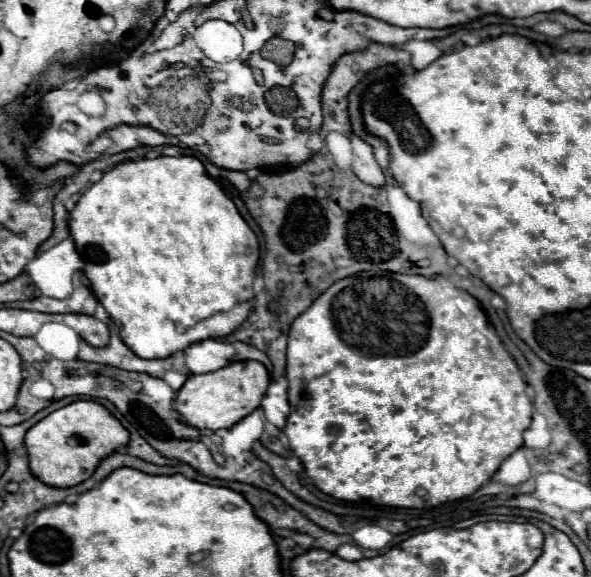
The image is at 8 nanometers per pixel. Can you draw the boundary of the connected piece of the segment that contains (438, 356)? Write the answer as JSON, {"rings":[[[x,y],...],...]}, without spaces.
{"rings":[[[384,274],[376,278],[348,276],[344,280],[338,280],[292,322],[286,354],[286,378],[292,412],[284,426],[284,434],[288,438],[290,450],[302,460],[316,488],[338,500],[372,500],[374,504],[394,508],[434,508],[466,498],[480,486],[484,486],[510,454],[522,448],[522,434],[530,426],[532,402],[526,394],[526,382],[520,374],[520,368],[504,350],[494,326],[490,326],[488,316],[484,314],[478,300],[466,290],[456,288],[444,276],[430,280],[410,274]]]}

